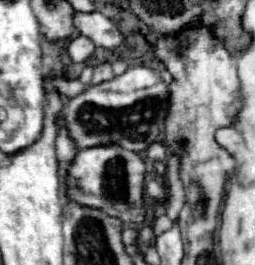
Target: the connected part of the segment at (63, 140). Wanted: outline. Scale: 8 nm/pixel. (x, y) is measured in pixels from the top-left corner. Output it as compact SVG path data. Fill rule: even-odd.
M64 127L60 129L58 139L56 139L56 155L58 155L58 161L60 161L60 169L64 173L66 167L70 165L70 161L76 155L76 147L74 147L74 143L70 143L70 137L66 135L66 129Z

